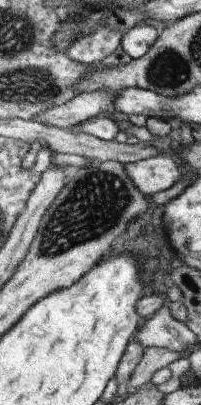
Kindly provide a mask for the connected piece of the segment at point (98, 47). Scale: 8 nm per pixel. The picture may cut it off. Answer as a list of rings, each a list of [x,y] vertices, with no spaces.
[[[97,28],[91,34],[80,36],[78,39],[75,39],[66,51],[67,57],[78,64],[85,64],[86,66],[96,65],[96,63],[102,61],[119,46],[121,35],[120,32],[114,30]]]

